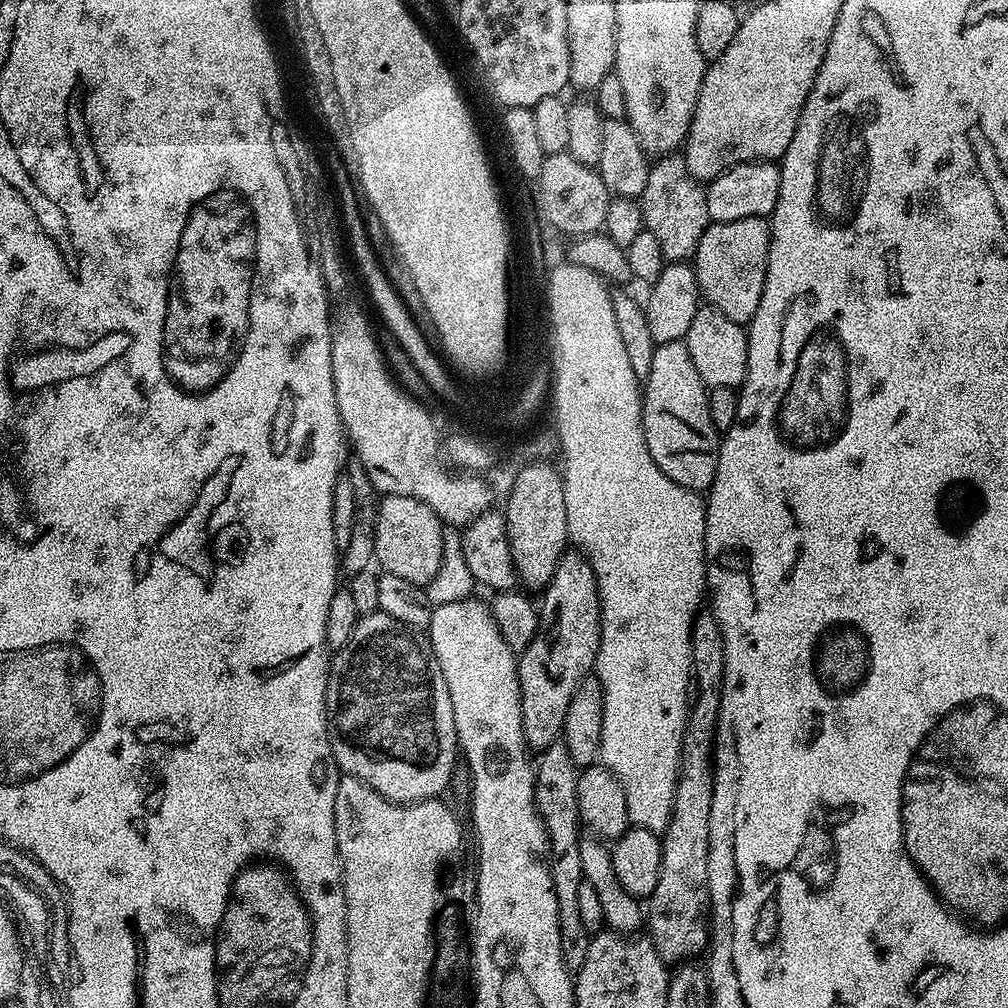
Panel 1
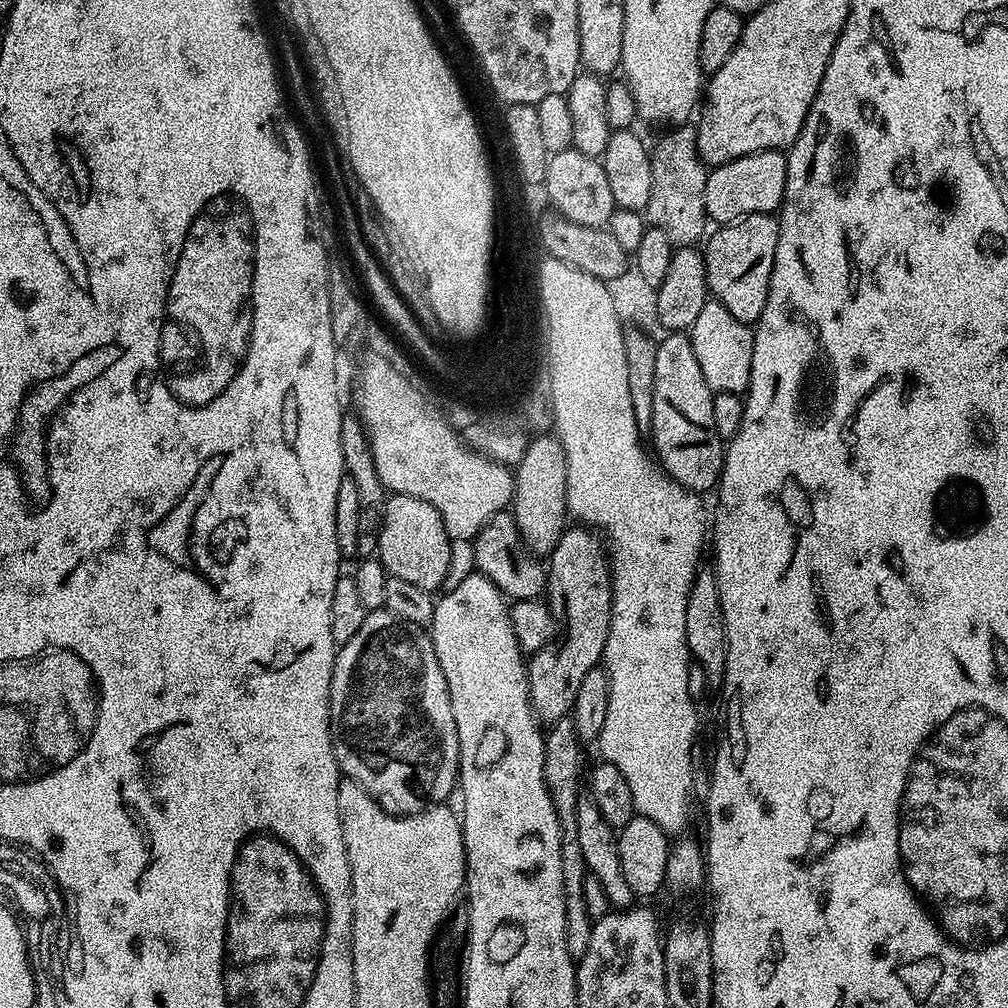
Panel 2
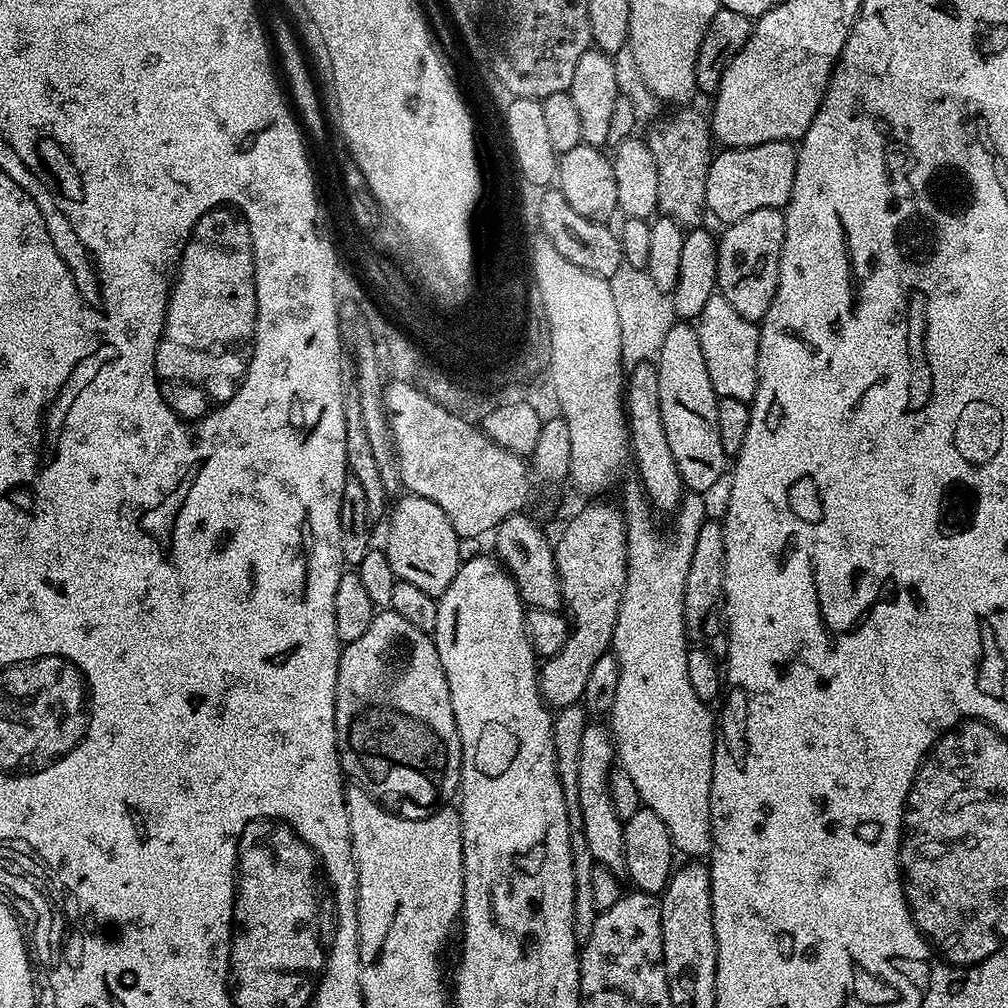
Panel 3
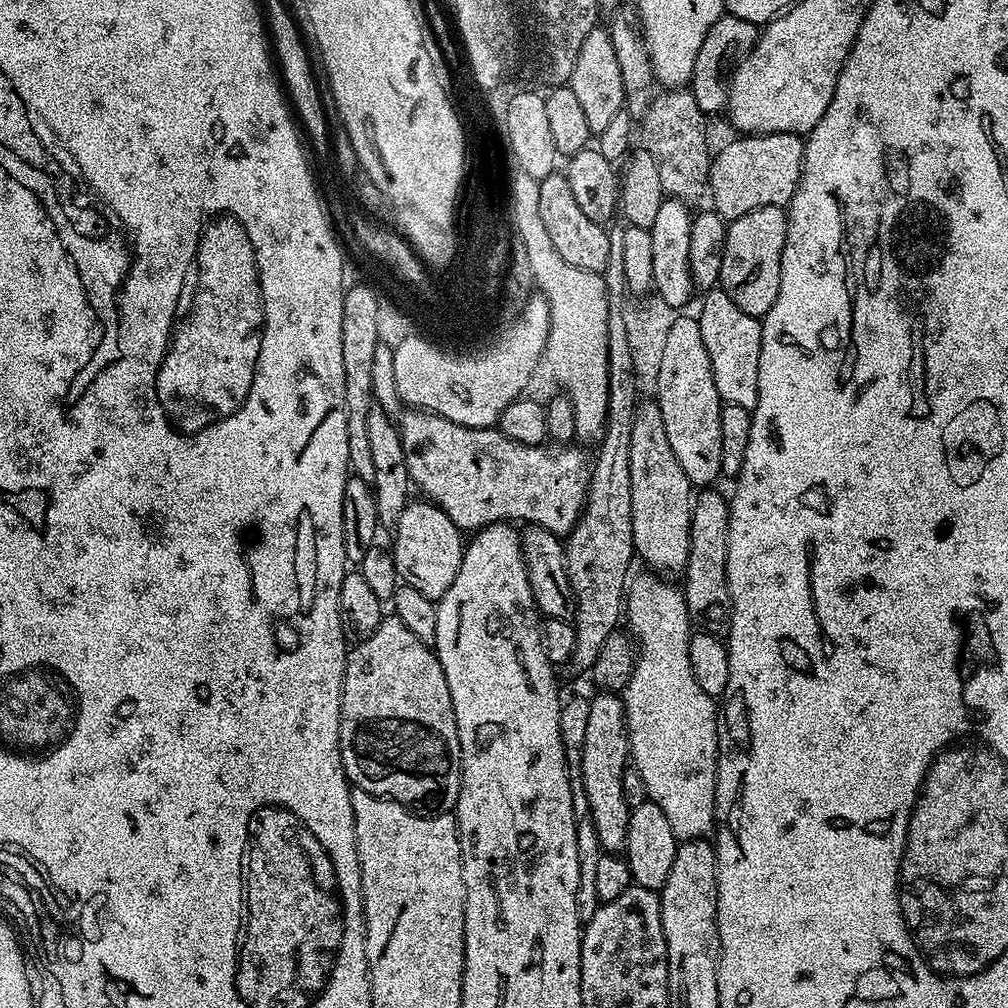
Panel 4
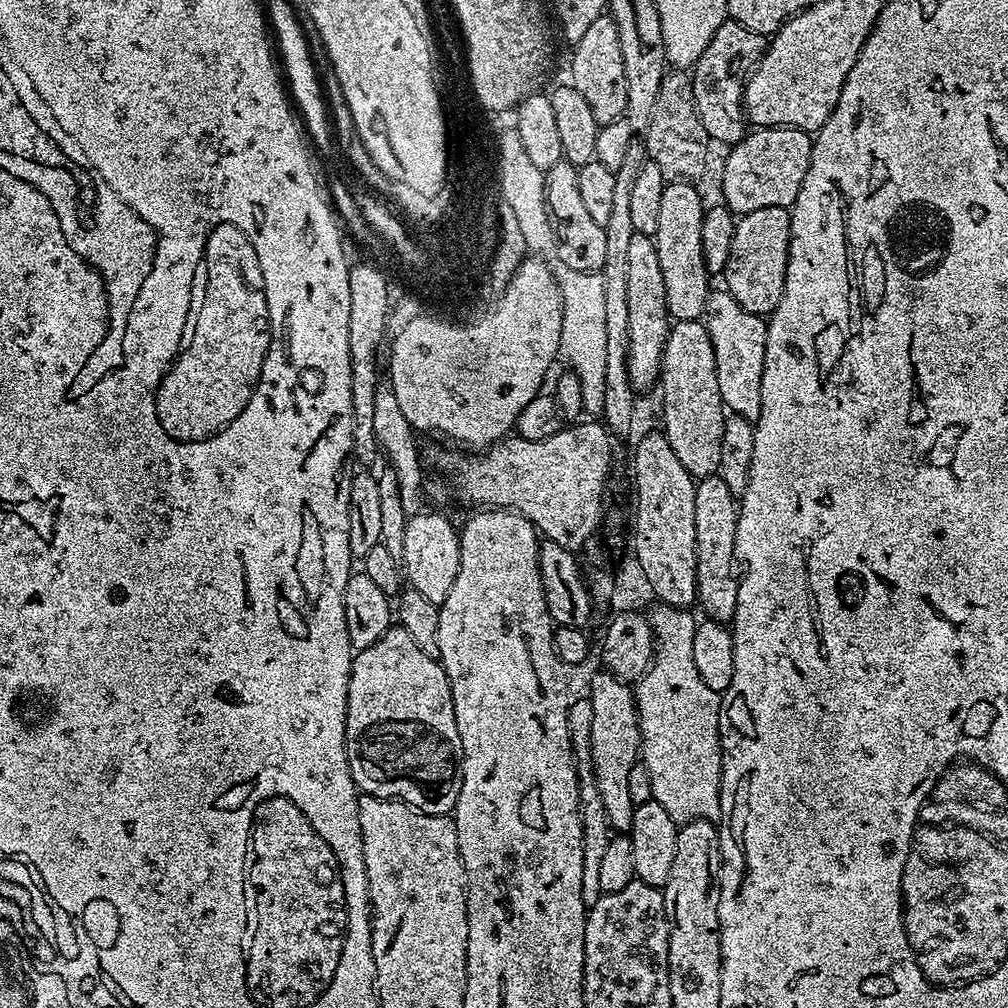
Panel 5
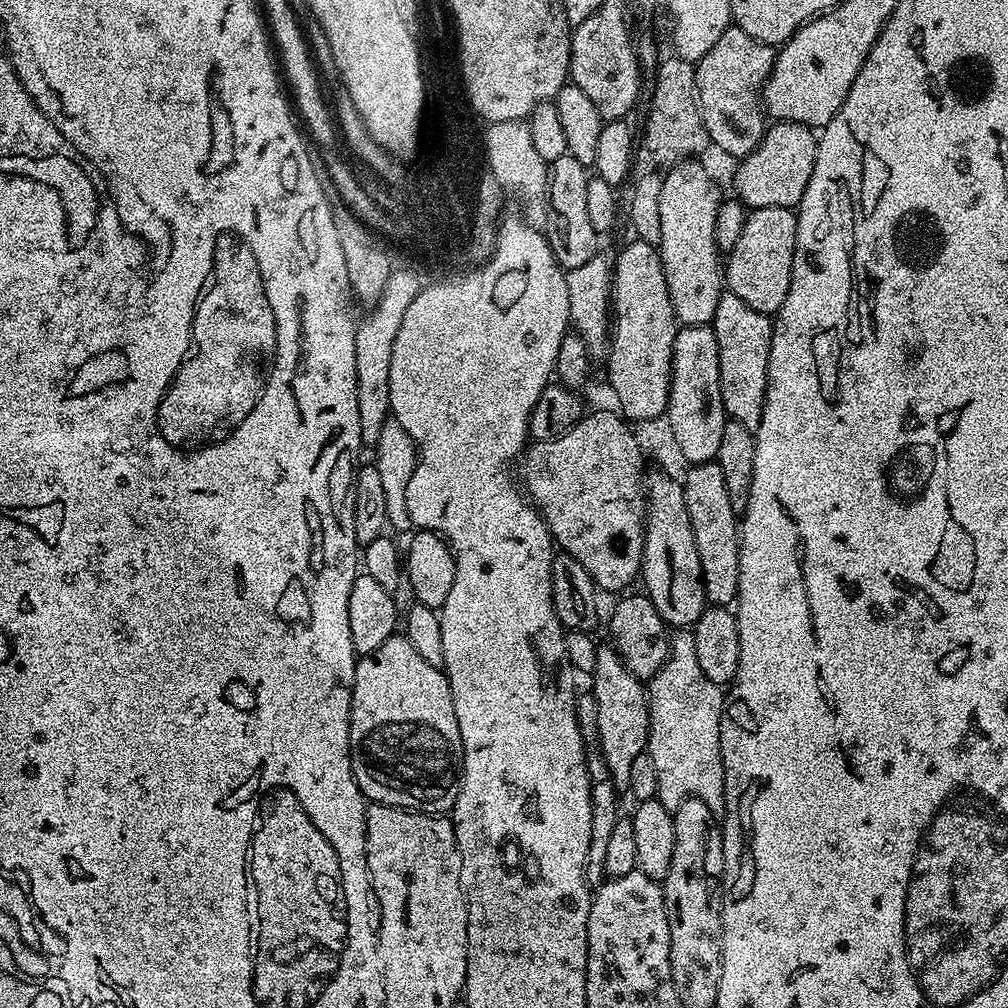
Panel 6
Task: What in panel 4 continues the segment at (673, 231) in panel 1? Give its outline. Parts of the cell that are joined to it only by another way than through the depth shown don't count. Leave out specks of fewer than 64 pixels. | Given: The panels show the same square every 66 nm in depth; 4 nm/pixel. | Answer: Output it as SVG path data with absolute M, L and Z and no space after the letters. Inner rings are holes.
M687 87L664 90L653 99L651 108L644 113L642 123L639 125L638 136L644 139L643 151L654 158L658 165L658 179L662 182L662 190L665 197L679 200L681 202L692 202L695 196L705 195L708 187L708 171L712 165L713 153L708 152L708 124L706 113L694 102L694 94Z

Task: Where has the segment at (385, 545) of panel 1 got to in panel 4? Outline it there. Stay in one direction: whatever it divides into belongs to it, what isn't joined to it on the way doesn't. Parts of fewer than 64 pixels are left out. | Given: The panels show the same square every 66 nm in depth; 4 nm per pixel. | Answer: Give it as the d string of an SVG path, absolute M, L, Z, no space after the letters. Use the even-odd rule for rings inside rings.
M409 502L402 510L394 527L396 537L390 543L390 551L397 577L403 583L414 586L414 590L426 594L426 598L439 602L446 590L454 586L454 578L458 578L458 566L462 566L466 540L461 528L454 526L454 522L450 522L436 503L423 503Z

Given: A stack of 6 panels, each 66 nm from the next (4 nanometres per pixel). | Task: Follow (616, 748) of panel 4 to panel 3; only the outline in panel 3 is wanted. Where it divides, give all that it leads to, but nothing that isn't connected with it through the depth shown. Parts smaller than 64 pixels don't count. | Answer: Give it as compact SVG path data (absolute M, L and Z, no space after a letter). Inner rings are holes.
M589 722L582 730L582 751L578 753L578 803L582 806L582 830L586 830L586 846L590 846L593 861L606 866L615 876L627 877L626 838L624 821L616 813L610 794L608 773L617 759L611 731L600 722Z

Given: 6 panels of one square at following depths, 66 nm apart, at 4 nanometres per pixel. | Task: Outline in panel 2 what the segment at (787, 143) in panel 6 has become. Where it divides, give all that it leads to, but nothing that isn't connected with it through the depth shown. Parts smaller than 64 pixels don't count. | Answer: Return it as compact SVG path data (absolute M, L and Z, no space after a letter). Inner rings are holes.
M783 151L755 152L734 158L734 162L715 165L706 178L706 210L709 221L723 226L750 214L775 213L784 202L787 177L788 158Z

